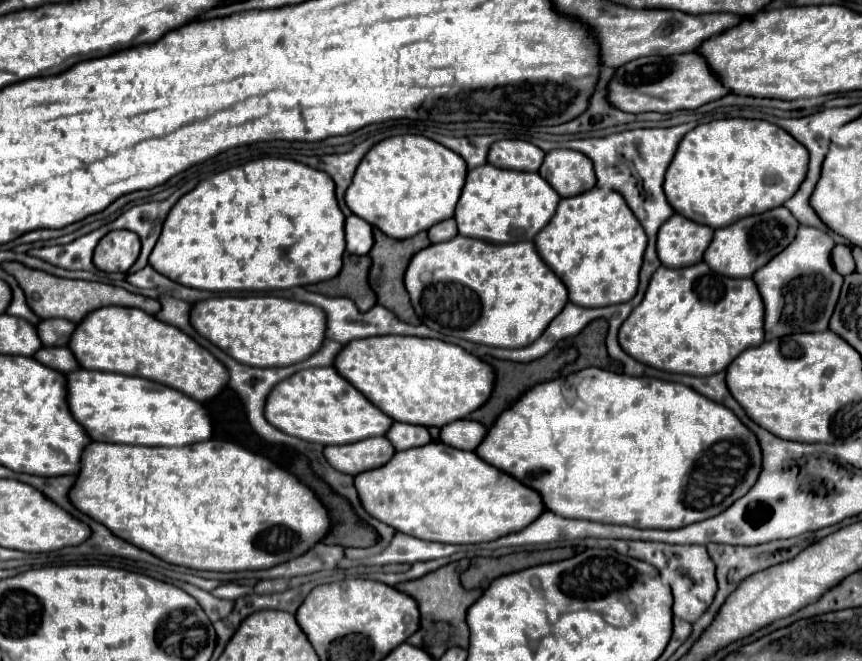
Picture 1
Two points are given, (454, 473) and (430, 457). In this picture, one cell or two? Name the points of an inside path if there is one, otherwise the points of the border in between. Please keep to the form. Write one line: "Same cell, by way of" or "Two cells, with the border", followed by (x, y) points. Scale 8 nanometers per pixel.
Same cell, by way of (450, 468)

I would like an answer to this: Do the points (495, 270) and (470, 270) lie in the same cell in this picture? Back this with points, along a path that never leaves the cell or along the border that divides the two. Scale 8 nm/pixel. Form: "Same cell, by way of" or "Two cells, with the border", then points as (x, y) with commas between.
Same cell, by way of (479, 263)

